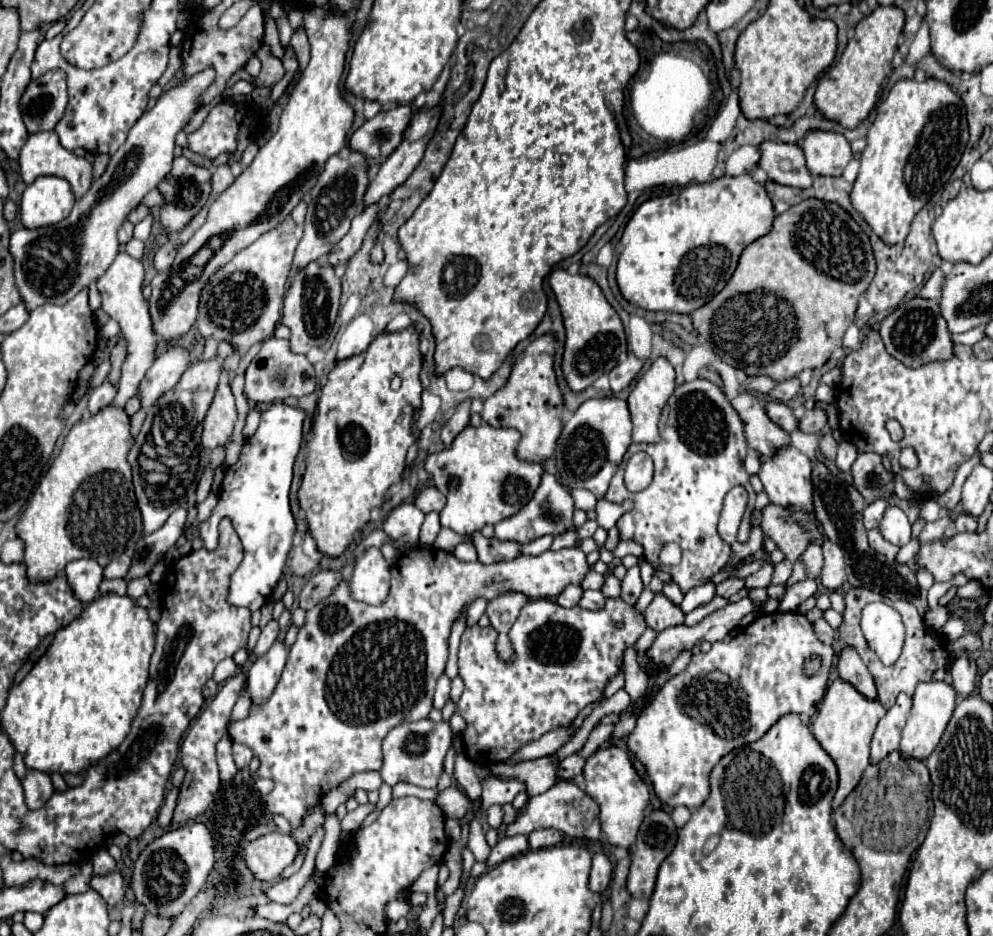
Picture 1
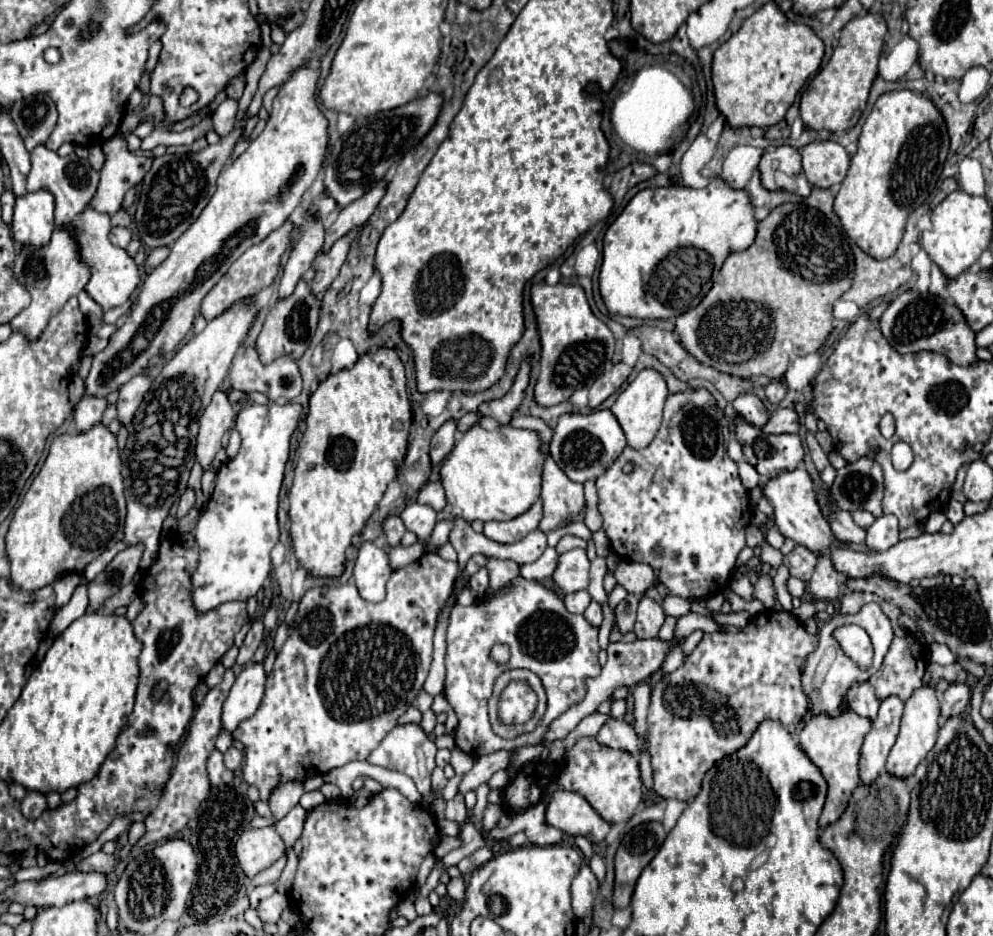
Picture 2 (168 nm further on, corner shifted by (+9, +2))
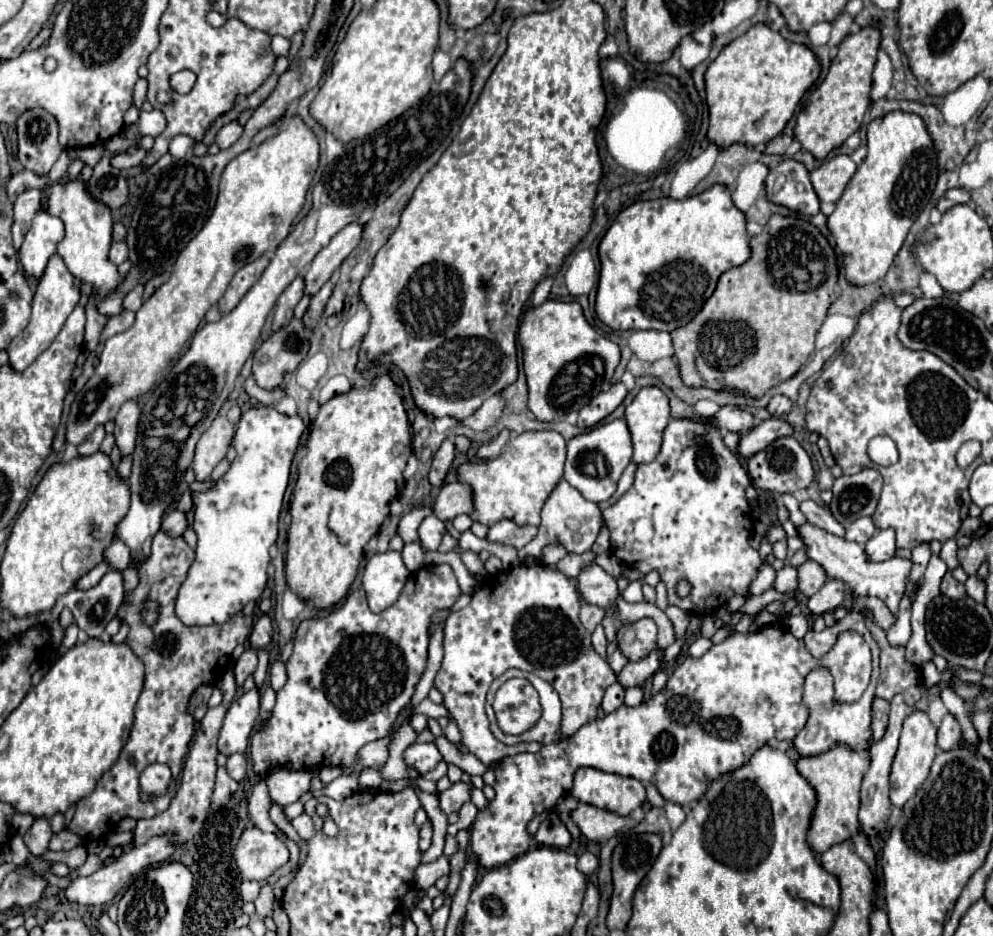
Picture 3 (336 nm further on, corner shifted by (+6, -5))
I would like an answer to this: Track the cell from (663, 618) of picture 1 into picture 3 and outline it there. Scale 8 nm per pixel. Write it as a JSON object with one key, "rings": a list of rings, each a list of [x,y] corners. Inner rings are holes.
{"rings":[[[642,618],[638,622],[620,624],[616,632],[618,650],[630,660],[638,662],[644,660],[656,648],[656,634],[658,628],[652,618]]]}

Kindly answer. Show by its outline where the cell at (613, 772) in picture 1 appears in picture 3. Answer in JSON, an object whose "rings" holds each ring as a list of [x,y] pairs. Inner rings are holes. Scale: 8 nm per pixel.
{"rings":[[[578,768],[574,774],[572,796],[578,802],[628,816],[646,800],[646,790],[644,784],[634,778],[608,774],[596,768]]]}

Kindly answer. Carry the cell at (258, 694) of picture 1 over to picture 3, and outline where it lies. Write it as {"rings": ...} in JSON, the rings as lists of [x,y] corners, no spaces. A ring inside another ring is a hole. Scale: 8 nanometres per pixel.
{"rings":[[[252,688],[244,692],[226,712],[224,726],[218,738],[218,752],[224,756],[246,752],[250,744],[250,734],[256,730],[260,708],[260,692]]]}

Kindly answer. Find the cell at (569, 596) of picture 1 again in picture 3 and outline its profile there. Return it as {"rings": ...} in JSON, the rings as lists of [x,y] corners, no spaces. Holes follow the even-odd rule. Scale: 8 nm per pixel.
{"rings":[[[584,602],[584,604],[582,604],[582,610],[580,610],[580,620],[582,620],[582,624],[584,624],[586,630],[594,632],[596,626],[602,624],[604,614],[606,614],[606,612],[604,612],[600,606],[594,606],[594,604]]]}

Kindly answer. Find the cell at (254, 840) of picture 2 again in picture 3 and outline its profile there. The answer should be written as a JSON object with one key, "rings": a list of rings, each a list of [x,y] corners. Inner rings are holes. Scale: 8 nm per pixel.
{"rings":[[[252,826],[246,828],[236,844],[234,862],[244,880],[266,880],[274,870],[288,862],[290,854],[276,834],[262,832]]]}

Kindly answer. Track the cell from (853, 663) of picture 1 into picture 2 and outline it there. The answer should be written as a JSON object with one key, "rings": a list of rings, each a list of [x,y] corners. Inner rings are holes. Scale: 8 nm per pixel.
{"rings":[[[855,683],[847,689],[847,703],[849,707],[861,715],[861,717],[869,717],[875,719],[881,701],[877,701],[873,687],[869,683]]]}

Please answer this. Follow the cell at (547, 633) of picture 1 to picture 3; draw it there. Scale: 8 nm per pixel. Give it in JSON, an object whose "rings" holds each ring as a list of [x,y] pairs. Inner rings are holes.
{"rings":[[[520,564],[508,572],[500,572],[494,576],[486,576],[476,592],[472,594],[472,600],[466,608],[458,612],[450,612],[450,616],[444,622],[444,660],[436,674],[434,686],[444,696],[444,708],[452,714],[456,720],[456,726],[462,734],[462,744],[472,752],[482,764],[490,766],[496,760],[502,760],[504,756],[528,752],[528,746],[504,746],[500,744],[488,724],[488,716],[484,712],[486,704],[486,692],[494,678],[498,678],[508,668],[518,668],[532,672],[540,676],[542,680],[550,682],[562,700],[562,736],[574,734],[580,726],[592,722],[596,718],[596,708],[602,702],[604,690],[616,682],[616,674],[610,670],[610,666],[594,652],[590,632],[580,624],[580,594],[574,586],[574,582],[564,576],[558,568],[546,566],[546,564],[534,564],[526,566]]]}

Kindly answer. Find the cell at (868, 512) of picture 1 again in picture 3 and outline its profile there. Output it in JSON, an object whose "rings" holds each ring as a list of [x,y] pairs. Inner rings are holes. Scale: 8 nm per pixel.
{"rings":[[[860,518],[856,522],[852,522],[848,528],[846,528],[846,536],[844,540],[848,542],[858,542],[858,544],[866,544],[872,534],[876,532],[876,526],[872,522],[872,518]]]}

